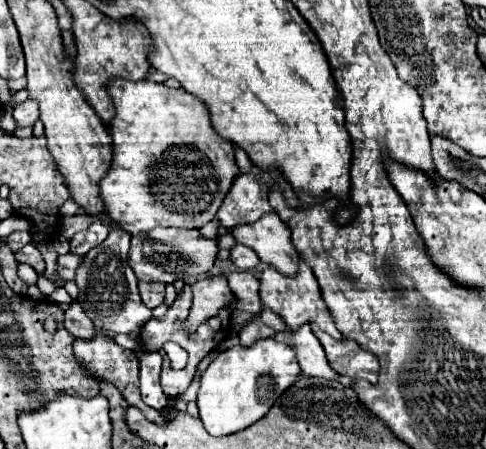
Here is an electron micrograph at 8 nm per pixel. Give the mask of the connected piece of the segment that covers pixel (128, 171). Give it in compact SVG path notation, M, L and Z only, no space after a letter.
M113 79L107 91L115 105L115 117L109 125L109 133L113 137L113 165L99 183L101 199L107 205L105 221L119 225L131 235L137 235L159 225L199 229L215 219L215 213L229 193L239 167L235 165L233 143L221 139L215 133L209 111L201 99L185 93L183 89L173 91L167 89L167 85L157 85L151 81Z

